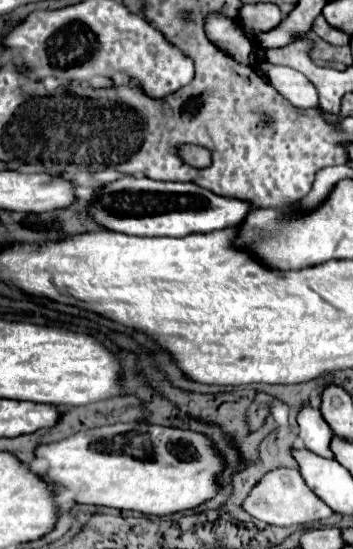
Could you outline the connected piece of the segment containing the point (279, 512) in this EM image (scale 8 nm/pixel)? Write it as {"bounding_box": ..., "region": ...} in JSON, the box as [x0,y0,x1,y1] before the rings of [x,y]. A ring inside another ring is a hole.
{"bounding_box":[242,468,334,526],"region":[[[274,468],[270,472],[266,472],[260,482],[256,486],[252,486],[252,490],[248,492],[246,500],[242,502],[242,508],[266,522],[266,524],[274,524],[274,526],[300,526],[300,524],[314,524],[320,520],[330,518],[334,512],[330,510],[330,506],[326,506],[300,478],[300,474],[294,468]]]}

